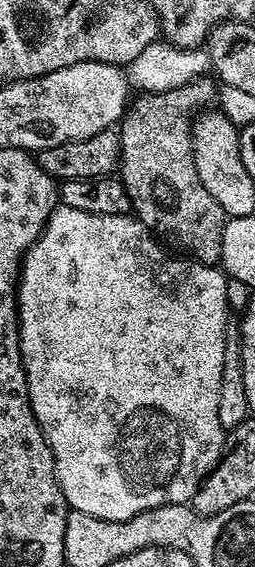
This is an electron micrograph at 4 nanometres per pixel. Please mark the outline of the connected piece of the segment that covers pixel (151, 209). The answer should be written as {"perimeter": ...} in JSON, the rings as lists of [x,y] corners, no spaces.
{"perimeter":[[[212,76],[197,77],[183,87],[162,93],[141,93],[129,102],[125,116],[119,122],[121,135],[121,163],[119,176],[131,202],[132,212],[158,238],[164,239],[174,250],[188,255],[204,265],[217,265],[223,251],[223,227],[227,214],[215,203],[211,191],[203,187],[193,154],[193,121],[199,111],[218,100],[219,85]]]}

